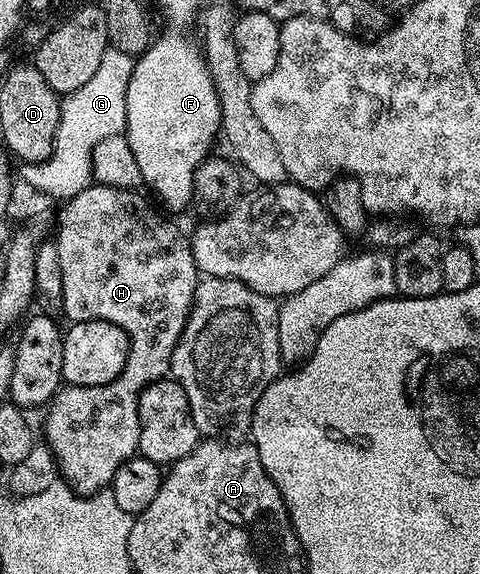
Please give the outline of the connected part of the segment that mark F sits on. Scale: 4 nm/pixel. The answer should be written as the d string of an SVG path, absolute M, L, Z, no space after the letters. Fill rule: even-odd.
M170 36L151 46L134 61L126 95L126 131L132 158L140 166L143 185L151 188L170 208L191 207L194 199L194 175L211 155L214 139L219 139L222 110L210 67L201 47L186 36Z

